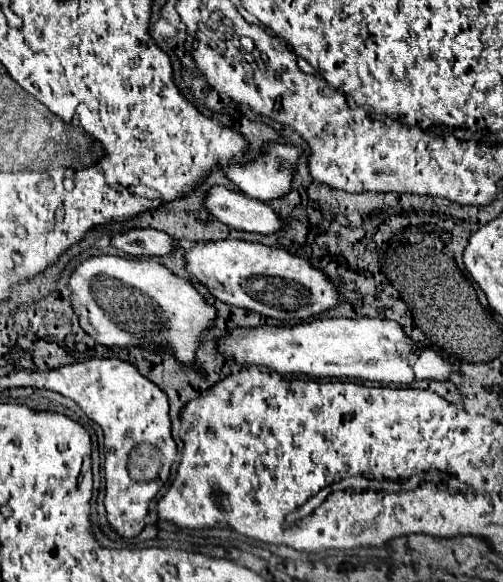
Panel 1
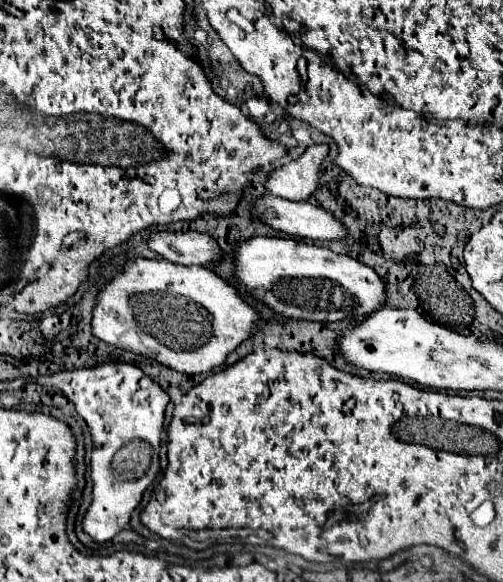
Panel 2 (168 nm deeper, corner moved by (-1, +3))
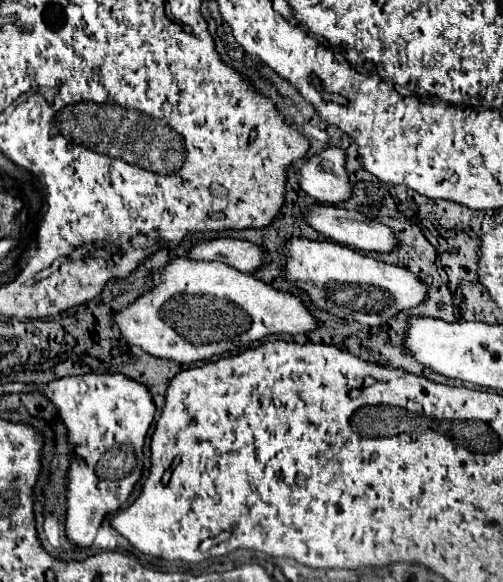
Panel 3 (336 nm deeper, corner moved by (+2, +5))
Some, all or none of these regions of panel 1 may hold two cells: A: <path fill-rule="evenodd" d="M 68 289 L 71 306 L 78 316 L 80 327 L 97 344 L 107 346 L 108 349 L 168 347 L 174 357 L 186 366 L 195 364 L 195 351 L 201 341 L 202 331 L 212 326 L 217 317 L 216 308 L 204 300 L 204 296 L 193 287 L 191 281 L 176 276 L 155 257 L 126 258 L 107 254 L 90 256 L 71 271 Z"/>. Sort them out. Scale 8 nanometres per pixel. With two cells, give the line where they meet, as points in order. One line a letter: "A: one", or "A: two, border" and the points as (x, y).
A: one

